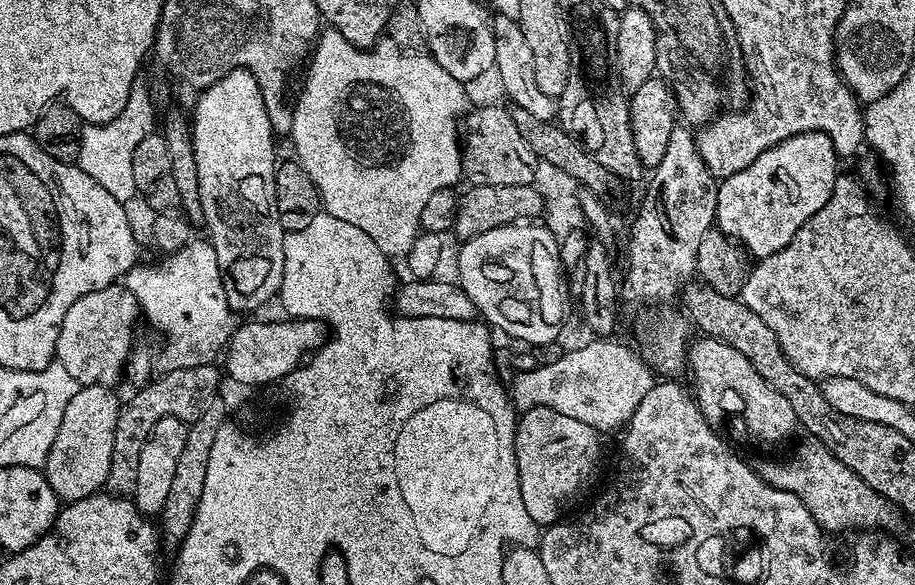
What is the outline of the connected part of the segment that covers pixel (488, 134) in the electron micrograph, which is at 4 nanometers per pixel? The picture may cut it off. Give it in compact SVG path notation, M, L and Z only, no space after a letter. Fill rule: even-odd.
M488 104L485 108L480 108L475 112L475 110L469 111L466 116L466 121L468 120L468 136L466 132L466 139L462 144L462 155L464 158L464 174L463 179L465 181L469 180L467 183L469 185L475 186L481 184L482 186L522 186L523 184L532 184L536 178L536 165L538 163L536 155L530 150L530 146L526 146L526 138L522 138L522 133L518 131L518 126L514 126L514 118L510 118L508 113L508 108L502 106L502 108L495 108L494 105Z

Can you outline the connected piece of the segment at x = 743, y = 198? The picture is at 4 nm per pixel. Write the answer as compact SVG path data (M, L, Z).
M824 132L794 134L770 146L746 170L738 170L738 174L719 181L715 227L739 242L749 257L778 254L804 223L830 202L838 175L836 163L834 142Z

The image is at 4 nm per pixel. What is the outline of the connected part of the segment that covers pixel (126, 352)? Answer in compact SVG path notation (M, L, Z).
M114 283L102 290L91 291L67 310L55 343L55 359L74 380L86 385L113 387L123 377L128 358L135 345L136 324L140 322L140 306L132 291Z

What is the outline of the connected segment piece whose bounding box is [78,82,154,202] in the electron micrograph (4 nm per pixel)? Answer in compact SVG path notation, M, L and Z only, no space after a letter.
M137 82L133 84L130 98L118 118L105 124L84 124L79 168L90 174L90 178L94 178L94 182L98 182L102 190L114 194L114 198L122 202L128 202L131 196L137 195L134 186L134 150L138 147L138 142L142 142L142 138L146 138L146 134L153 131L153 128L152 96L143 82Z

